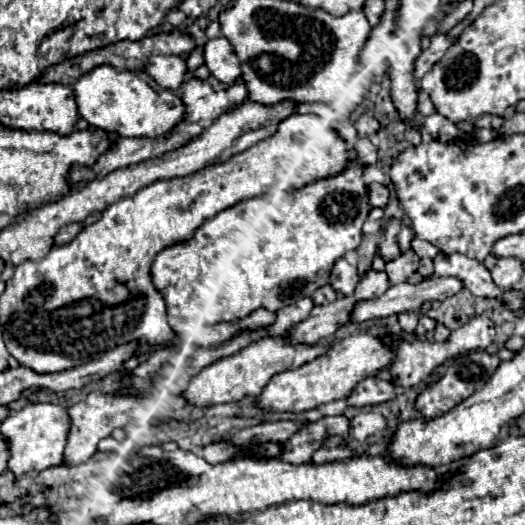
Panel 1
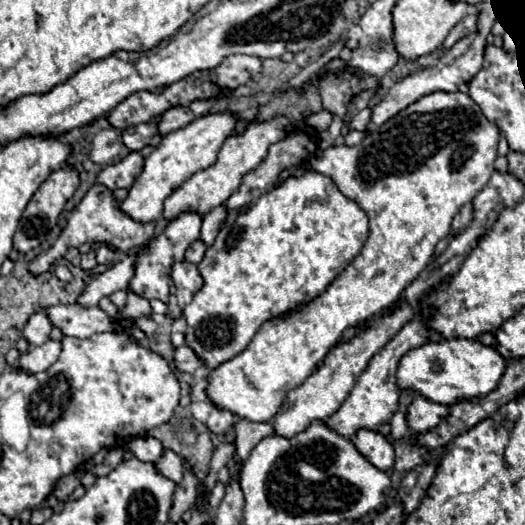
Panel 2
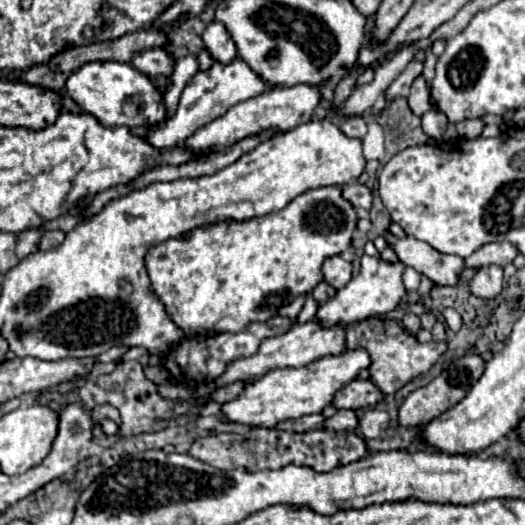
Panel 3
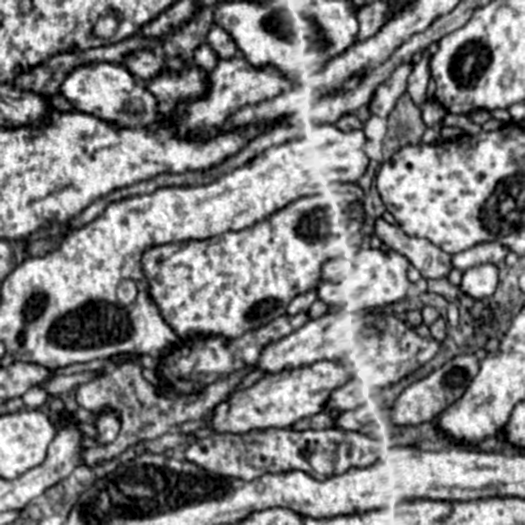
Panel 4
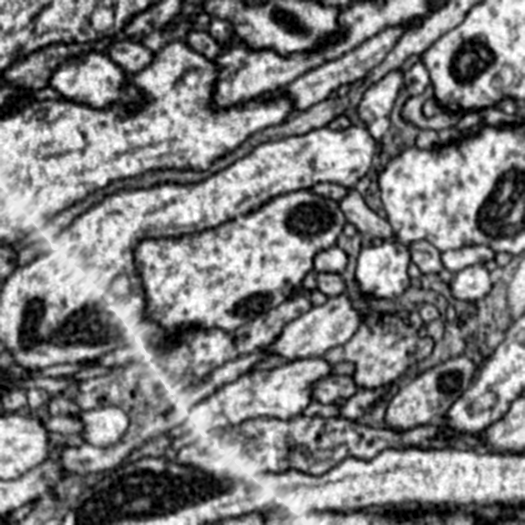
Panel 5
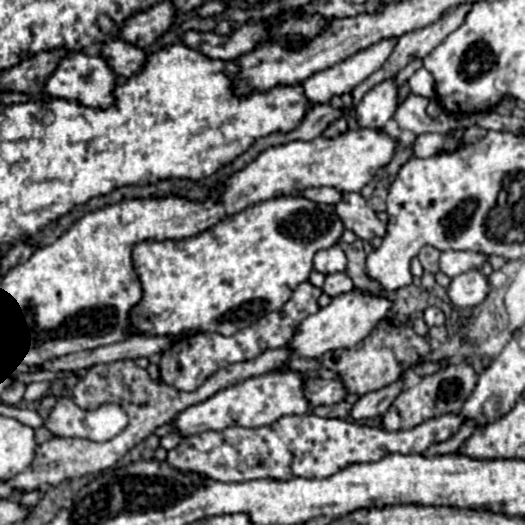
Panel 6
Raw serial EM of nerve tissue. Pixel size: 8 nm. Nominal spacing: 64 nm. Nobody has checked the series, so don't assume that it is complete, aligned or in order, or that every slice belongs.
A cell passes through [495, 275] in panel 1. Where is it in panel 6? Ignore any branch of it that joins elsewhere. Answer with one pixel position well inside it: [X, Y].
[471, 289]

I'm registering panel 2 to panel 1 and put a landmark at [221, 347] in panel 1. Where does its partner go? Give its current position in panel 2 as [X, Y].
[273, 165]

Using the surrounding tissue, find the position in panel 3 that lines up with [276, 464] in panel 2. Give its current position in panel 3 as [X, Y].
[319, 69]

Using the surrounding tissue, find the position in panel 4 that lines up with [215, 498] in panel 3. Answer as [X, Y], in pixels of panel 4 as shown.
[216, 502]

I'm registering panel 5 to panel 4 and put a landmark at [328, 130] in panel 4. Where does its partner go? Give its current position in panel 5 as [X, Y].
[327, 129]

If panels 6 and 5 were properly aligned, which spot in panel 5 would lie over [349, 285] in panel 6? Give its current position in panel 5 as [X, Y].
[346, 281]

